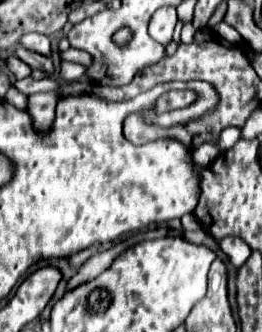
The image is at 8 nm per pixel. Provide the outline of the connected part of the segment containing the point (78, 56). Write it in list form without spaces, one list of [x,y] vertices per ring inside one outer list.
[[[69,48],[66,51],[58,52],[61,61],[71,61],[76,63],[81,63],[85,66],[90,66],[92,63],[92,57],[85,51]]]

